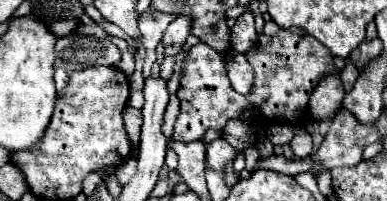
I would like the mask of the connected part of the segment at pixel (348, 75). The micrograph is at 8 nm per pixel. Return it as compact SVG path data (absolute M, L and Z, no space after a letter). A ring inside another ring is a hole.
M345 59L345 69L341 71L341 81L343 81L343 87L345 87L345 91L349 91L351 87L353 87L353 83L357 81L357 77L359 77L359 71L357 71L357 67L353 65L353 61L351 59Z

